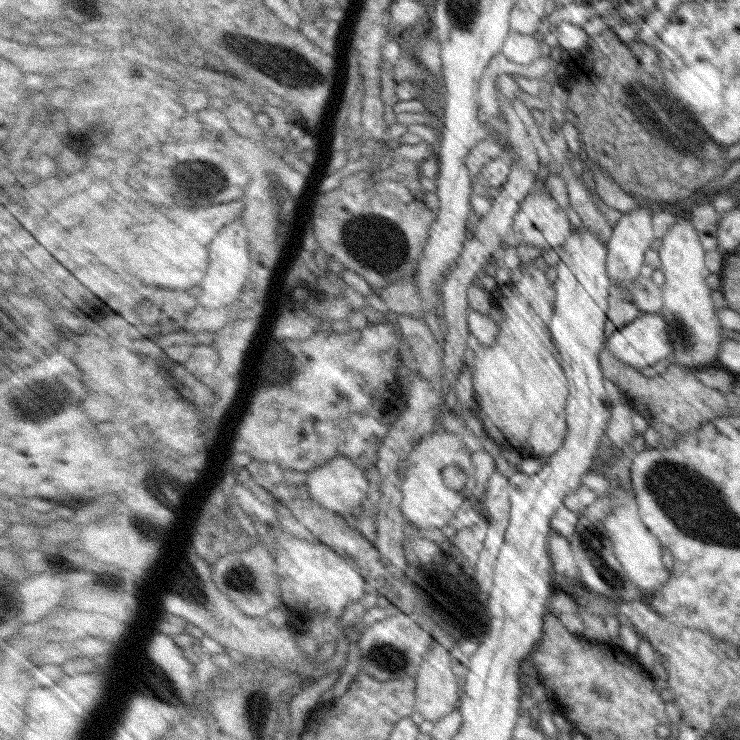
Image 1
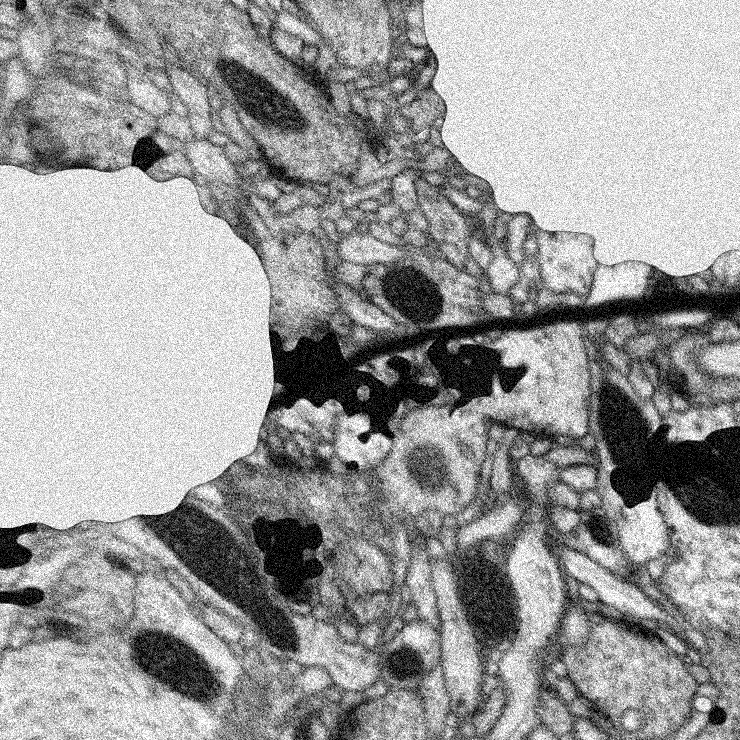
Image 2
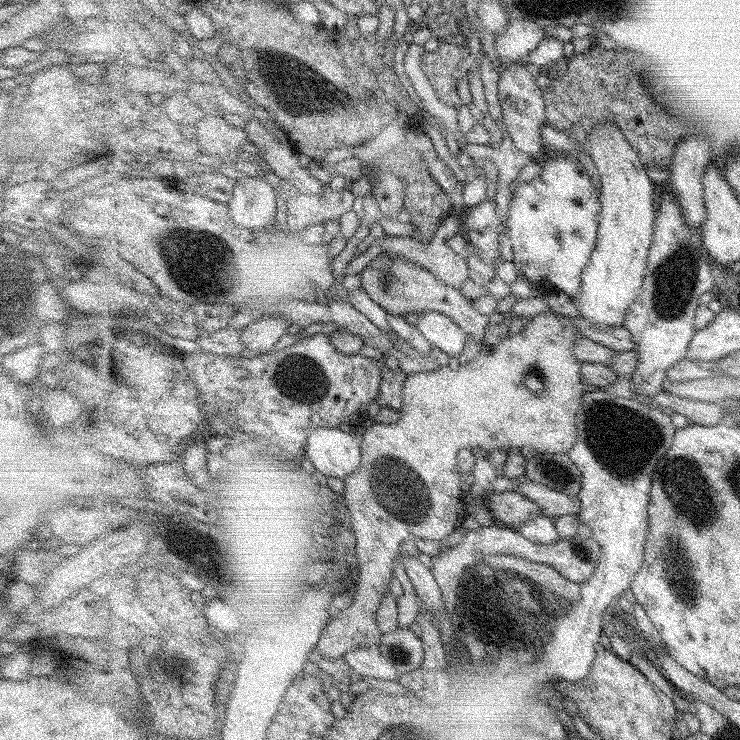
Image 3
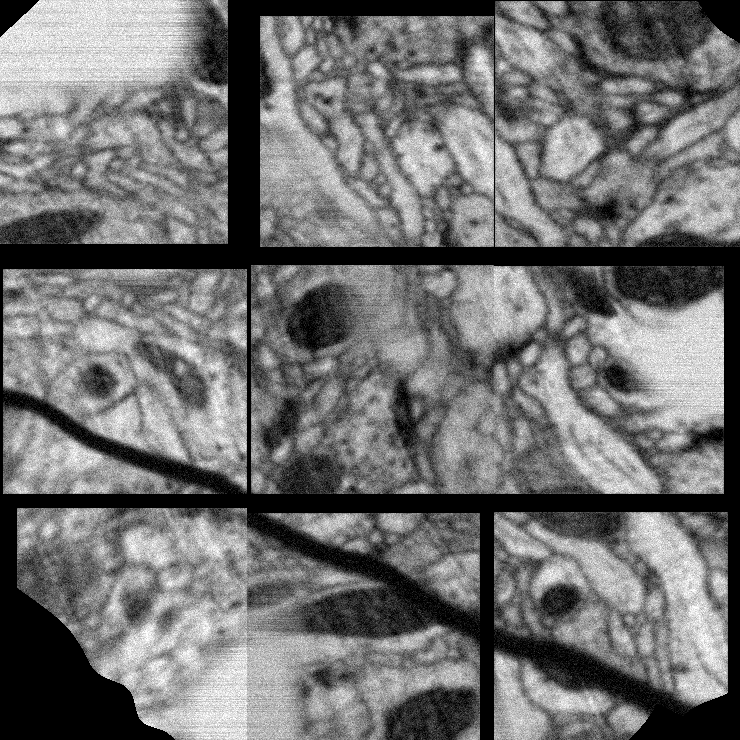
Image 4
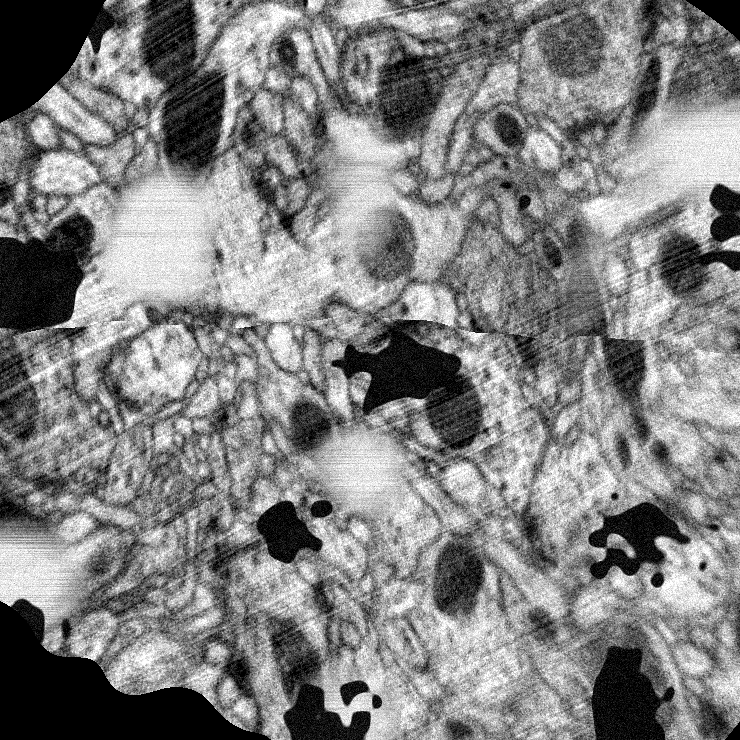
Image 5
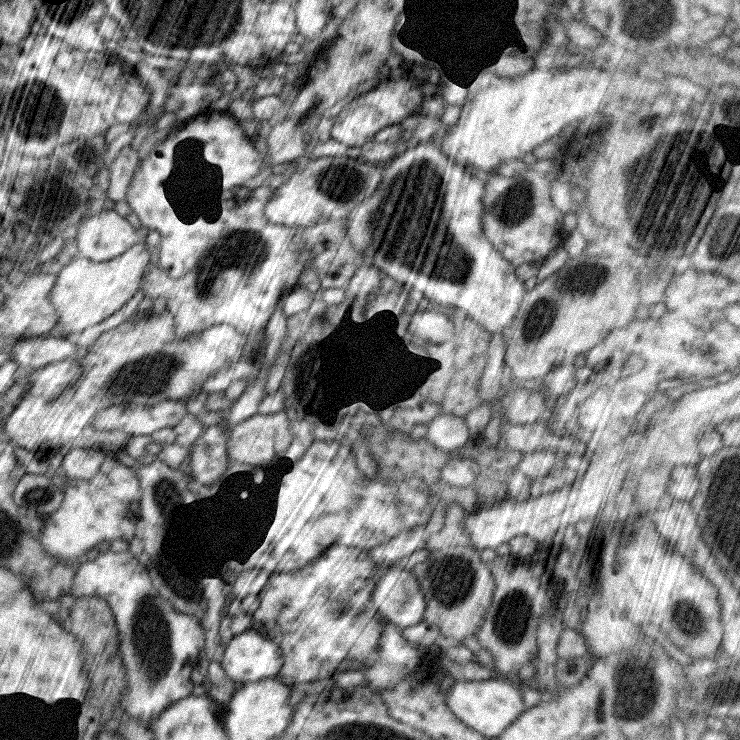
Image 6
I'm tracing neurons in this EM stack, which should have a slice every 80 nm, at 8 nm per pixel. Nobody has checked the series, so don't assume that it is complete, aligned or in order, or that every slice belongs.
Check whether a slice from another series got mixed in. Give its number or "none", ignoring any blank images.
6

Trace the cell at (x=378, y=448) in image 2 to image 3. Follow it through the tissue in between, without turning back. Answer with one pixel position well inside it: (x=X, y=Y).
(x=333, y=452)

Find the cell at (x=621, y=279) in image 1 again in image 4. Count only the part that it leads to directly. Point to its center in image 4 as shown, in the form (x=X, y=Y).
(x=487, y=82)

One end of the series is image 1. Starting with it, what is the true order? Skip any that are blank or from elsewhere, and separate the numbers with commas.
1, 4, 2, 5, 3

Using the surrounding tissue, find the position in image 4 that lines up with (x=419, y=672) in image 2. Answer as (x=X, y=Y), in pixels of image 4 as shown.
(x=572, y=602)

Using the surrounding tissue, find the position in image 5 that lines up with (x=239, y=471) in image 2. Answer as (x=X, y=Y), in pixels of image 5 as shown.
(x=563, y=363)

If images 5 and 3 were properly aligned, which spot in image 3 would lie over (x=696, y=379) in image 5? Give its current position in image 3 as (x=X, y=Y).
(x=112, y=581)

